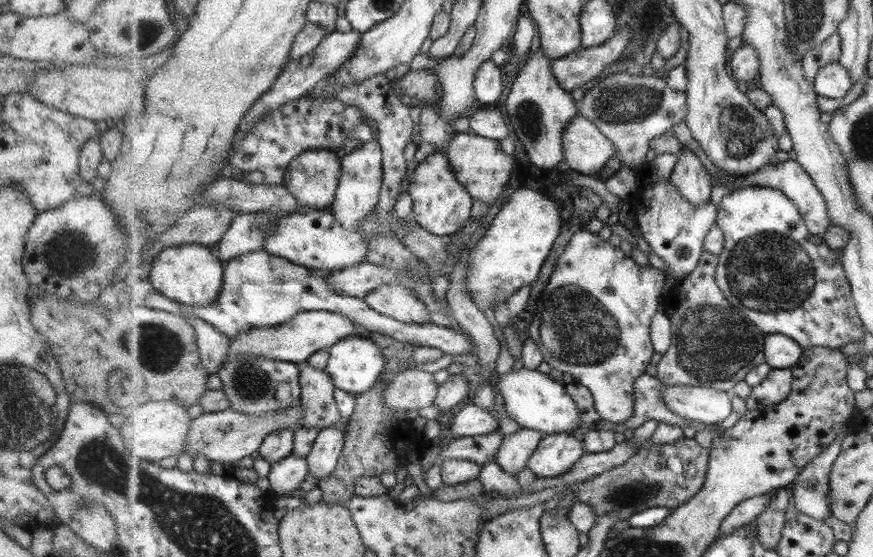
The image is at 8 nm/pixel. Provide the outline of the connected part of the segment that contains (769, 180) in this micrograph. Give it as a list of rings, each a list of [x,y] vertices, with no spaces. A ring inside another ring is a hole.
[[[787,159],[775,165],[768,164],[768,166],[761,168],[761,171],[743,176],[743,178],[737,178],[733,183],[721,183],[718,179],[713,177],[713,186],[714,185],[724,186],[727,190],[732,190],[732,192],[737,192],[737,190],[743,190],[743,188],[749,188],[751,186],[775,188],[775,190],[780,190],[785,193],[794,203],[797,203],[797,206],[800,208],[801,216],[804,216],[805,224],[808,225],[809,230],[813,234],[825,237],[827,231],[829,231],[833,225],[824,194],[815,186],[815,182],[813,182],[811,176],[807,174],[805,168],[803,168],[801,163],[797,160]]]

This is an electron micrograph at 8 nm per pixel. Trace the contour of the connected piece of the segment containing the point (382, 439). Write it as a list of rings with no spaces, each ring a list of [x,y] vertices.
[[[373,333],[371,339],[382,348],[388,364],[376,386],[356,397],[356,409],[348,421],[346,443],[338,467],[329,478],[321,479],[319,483],[319,488],[323,492],[323,501],[329,504],[347,505],[355,495],[355,480],[362,476],[379,477],[381,474],[394,473],[399,469],[407,474],[405,466],[407,466],[409,452],[416,449],[422,458],[422,453],[427,451],[430,446],[430,441],[425,440],[421,431],[419,432],[413,427],[413,422],[407,417],[405,411],[394,410],[383,400],[389,381],[406,369],[399,365],[399,360],[413,362],[413,351],[419,346],[401,342],[392,336],[381,333]]]

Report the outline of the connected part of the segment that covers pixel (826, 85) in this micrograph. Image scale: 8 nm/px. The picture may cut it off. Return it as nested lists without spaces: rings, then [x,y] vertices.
[[[840,63],[827,65],[815,80],[816,92],[829,99],[842,101],[853,86],[847,68]]]

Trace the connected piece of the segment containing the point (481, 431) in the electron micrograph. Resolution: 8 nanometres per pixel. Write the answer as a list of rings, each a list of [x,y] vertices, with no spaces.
[[[468,401],[454,416],[449,430],[454,438],[486,435],[500,431],[501,421],[492,412]]]

